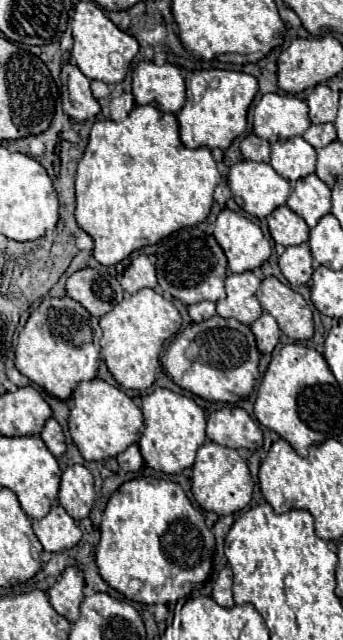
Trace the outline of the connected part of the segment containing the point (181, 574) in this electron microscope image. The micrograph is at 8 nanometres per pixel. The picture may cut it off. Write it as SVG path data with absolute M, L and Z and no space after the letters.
M136 478L124 482L108 500L102 524L100 542L96 547L96 564L106 584L118 590L132 602L140 604L174 604L188 596L194 588L202 586L212 568L214 536L204 524L204 516L184 496L184 490L176 482L160 478Z

